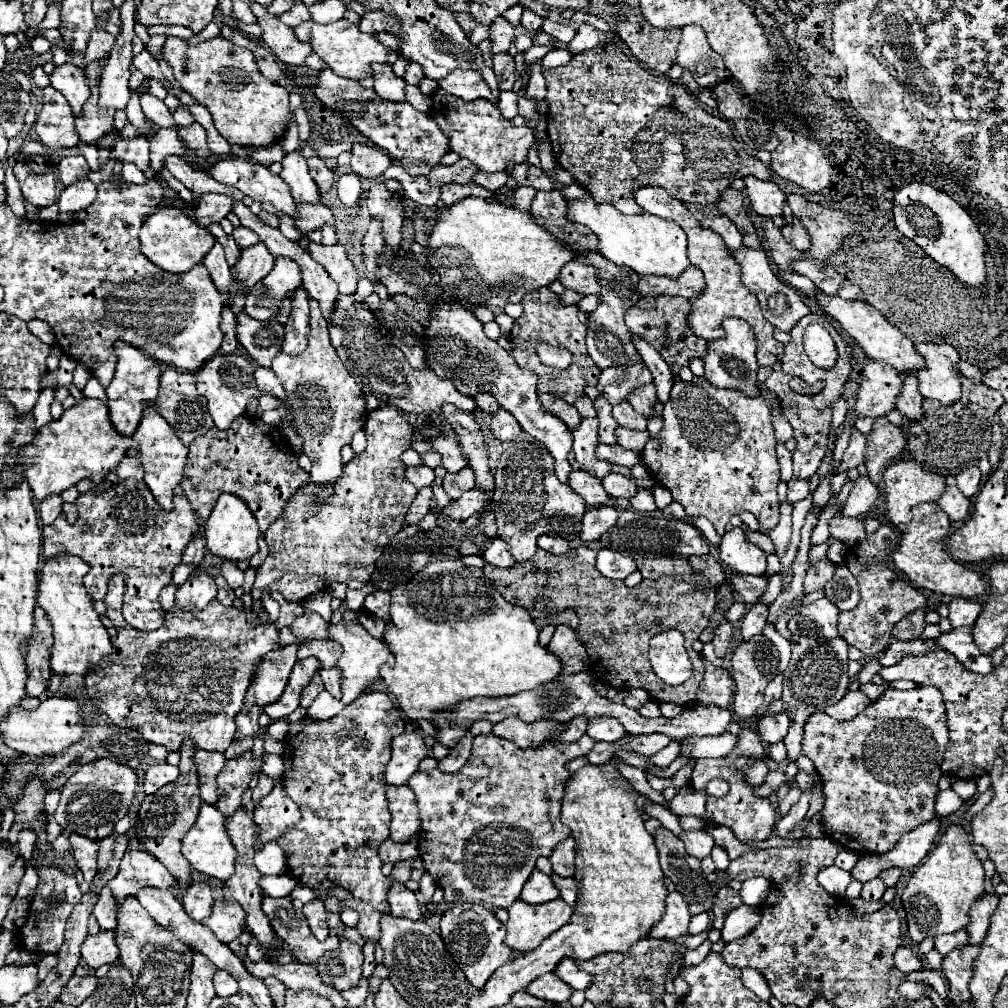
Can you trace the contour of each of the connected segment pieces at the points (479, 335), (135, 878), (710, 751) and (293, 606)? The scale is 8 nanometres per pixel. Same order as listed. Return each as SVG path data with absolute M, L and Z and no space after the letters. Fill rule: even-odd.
M451 304L435 306L425 336L427 336L425 344L427 364L431 366L431 370L441 378L449 378L453 386L469 398L475 398L479 392L491 392L499 402L499 406L511 412L525 432L529 432L535 440L547 446L547 450L555 458L557 478L561 482L567 482L569 472L573 472L573 466L567 460L573 446L573 434L565 424L561 424L561 420L545 412L543 406L539 404L535 388L537 376L533 376L533 372L529 370L519 368L515 360L497 342L489 340L483 332L483 324L473 316L471 310L463 306L451 306Z
M129 848L121 860L117 876L107 886L113 890L115 900L121 902L125 896L135 896L139 886L143 884L165 890L171 888L175 882L169 870L149 852Z
M725 732L705 738L685 738L681 742L681 756L687 758L727 758L737 744L737 736ZM691 744L693 746L687 746Z
M273 594L273 598L279 602L279 606L281 606L281 614L279 614L279 618L277 618L277 628L285 628L285 626L289 626L295 618L299 618L299 616L303 616L305 614L305 606L303 604L297 604L297 602L289 602L289 600L285 600L281 594Z

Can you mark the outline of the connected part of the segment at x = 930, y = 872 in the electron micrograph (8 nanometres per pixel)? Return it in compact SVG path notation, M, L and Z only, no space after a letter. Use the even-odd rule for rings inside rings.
M951 826L939 840L937 848L927 856L913 876L909 878L901 900L907 912L909 936L913 944L921 944L927 938L941 934L955 934L965 930L971 916L971 904L985 896L985 872L975 854L971 854L971 838L963 826Z

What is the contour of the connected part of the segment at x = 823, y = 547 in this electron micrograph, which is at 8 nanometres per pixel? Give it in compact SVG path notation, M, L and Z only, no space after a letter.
M823 542L823 544L817 544L817 546L811 546L807 566L813 566L813 564L817 564L817 560L827 558L827 550L829 550L829 542Z

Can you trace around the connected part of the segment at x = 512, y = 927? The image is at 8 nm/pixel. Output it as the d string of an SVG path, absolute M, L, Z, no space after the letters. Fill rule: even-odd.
M561 898L545 904L525 904L523 900L515 900L507 912L505 944L515 952L531 952L545 936L551 936L557 928L565 926L573 914L569 904Z

